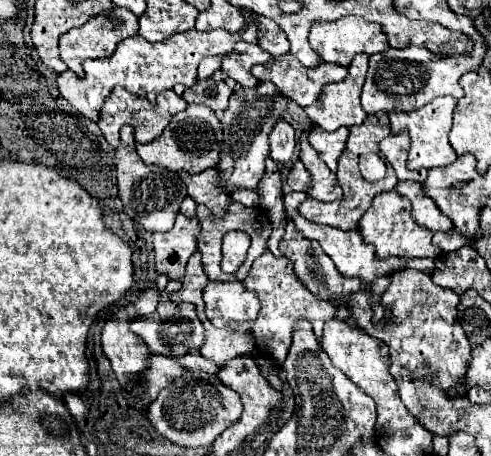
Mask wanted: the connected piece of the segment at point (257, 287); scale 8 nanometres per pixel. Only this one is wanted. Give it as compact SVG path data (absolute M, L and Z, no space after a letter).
M269 250L253 262L243 284L247 290L253 290L261 302L261 312L253 324L253 338L255 338L257 350L259 350L259 354L263 354L267 358L275 358L279 364L287 358L287 352L291 346L291 330L297 320L303 320L303 318L305 320L331 320L331 318L335 318L337 308L331 308L331 302L325 304L323 300L315 298L303 286L303 282L293 274L293 262L285 256L275 258Z

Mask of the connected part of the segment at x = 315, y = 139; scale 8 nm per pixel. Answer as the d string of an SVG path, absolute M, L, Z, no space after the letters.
M311 128L309 144L317 150L319 158L329 166L331 172L337 172L337 158L345 149L349 128L337 128L333 132L325 132L321 128Z

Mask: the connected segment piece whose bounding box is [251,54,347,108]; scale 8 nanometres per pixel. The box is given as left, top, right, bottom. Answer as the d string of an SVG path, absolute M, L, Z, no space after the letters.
M285 54L285 56L273 58L273 62L265 62L265 64L253 66L251 74L259 82L273 82L279 94L283 94L285 98L297 102L301 108L305 108L305 106L311 106L313 102L317 102L319 92L321 92L321 88L325 84L341 82L341 78L347 76L347 68L345 66L337 66L337 64L329 64L329 62L323 62L323 60L315 68L305 68L301 62L297 62L297 58L293 58L293 54Z

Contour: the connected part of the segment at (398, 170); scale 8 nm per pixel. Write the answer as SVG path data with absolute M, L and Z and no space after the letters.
M397 134L397 136L389 136L381 142L381 152L385 154L385 158L391 162L397 178L401 182L411 180L411 182L425 182L427 178L427 170L409 170L405 166L407 160L407 150L409 150L409 134Z

